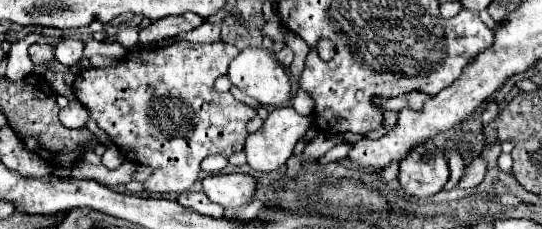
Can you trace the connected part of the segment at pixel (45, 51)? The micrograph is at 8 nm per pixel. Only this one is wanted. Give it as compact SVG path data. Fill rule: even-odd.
M32 45L28 51L30 51L30 59L36 67L54 59L54 47L52 45Z

